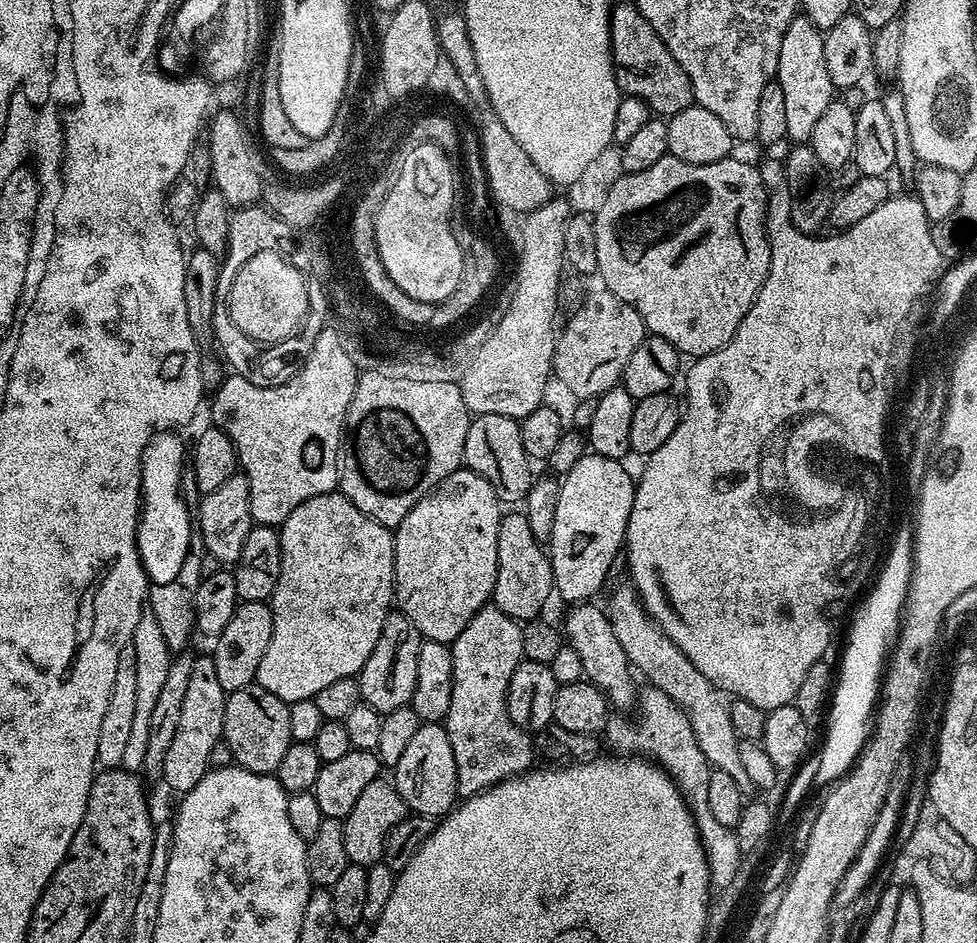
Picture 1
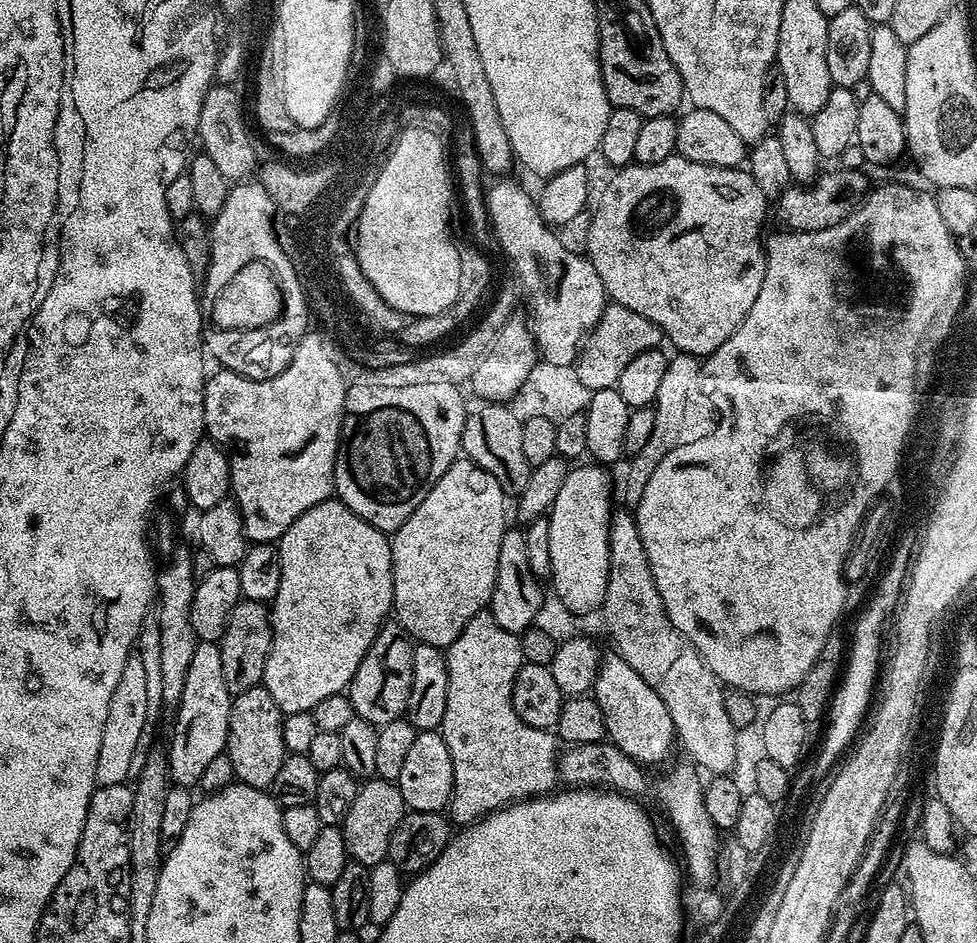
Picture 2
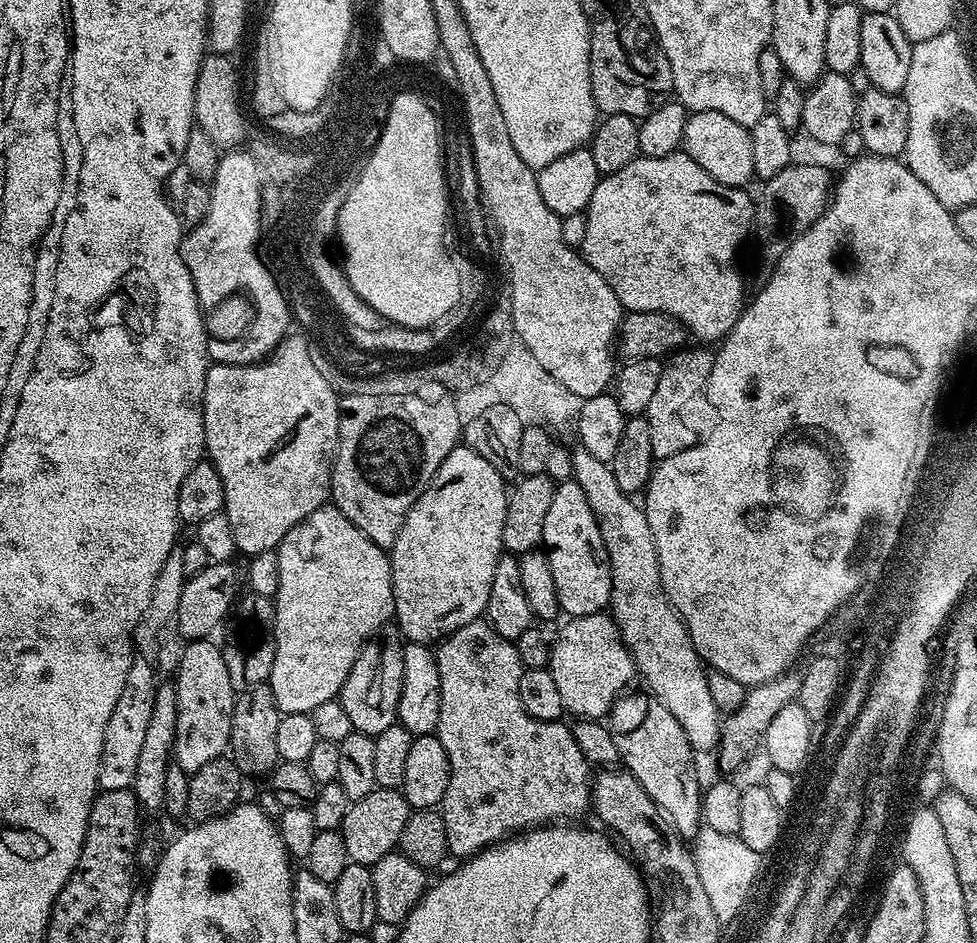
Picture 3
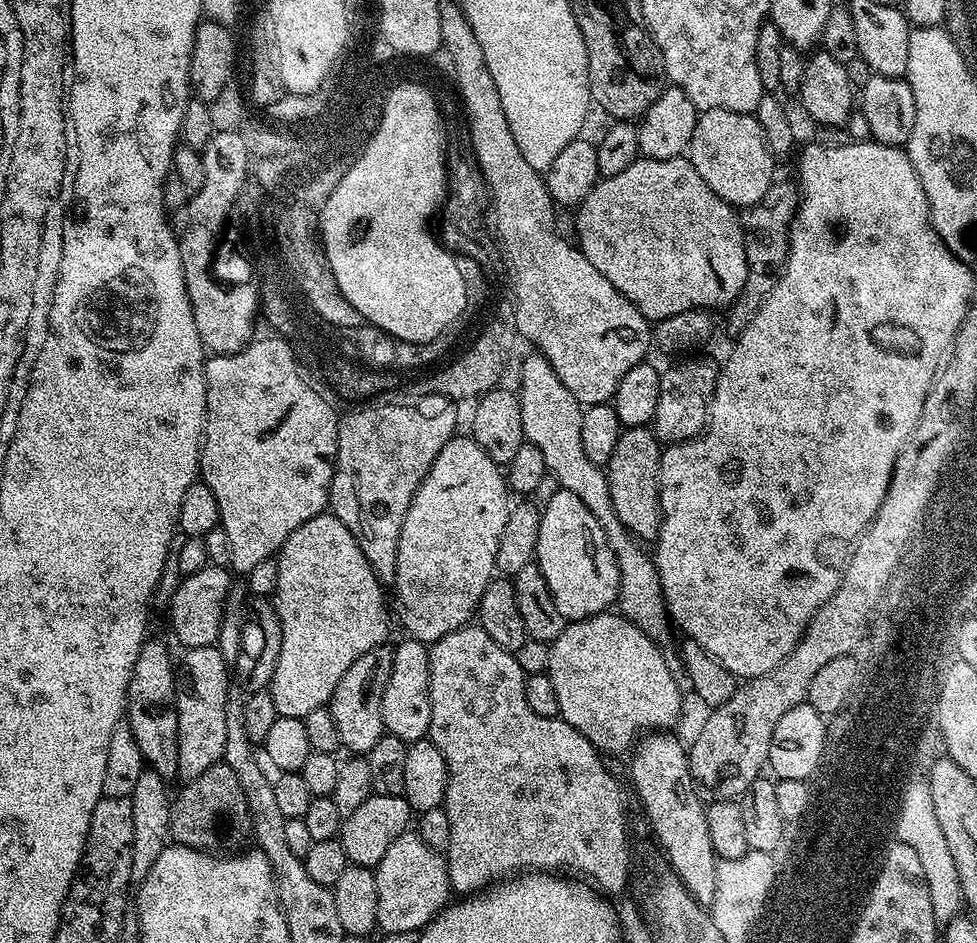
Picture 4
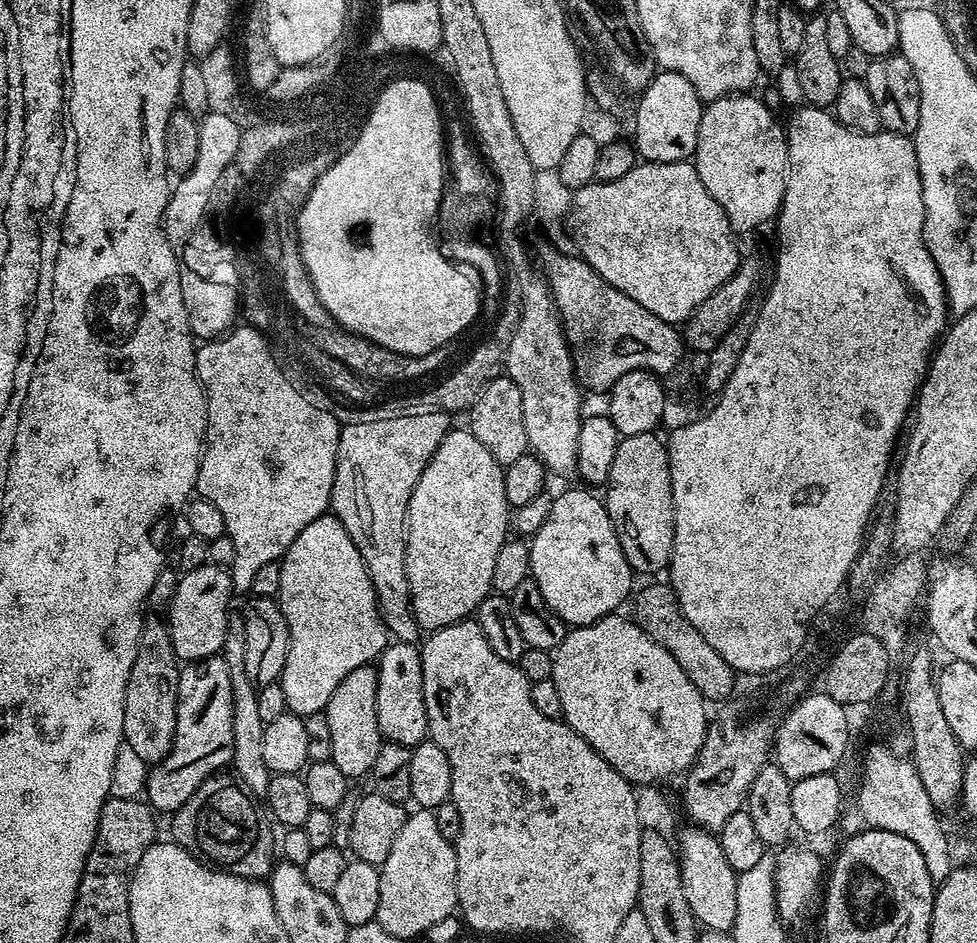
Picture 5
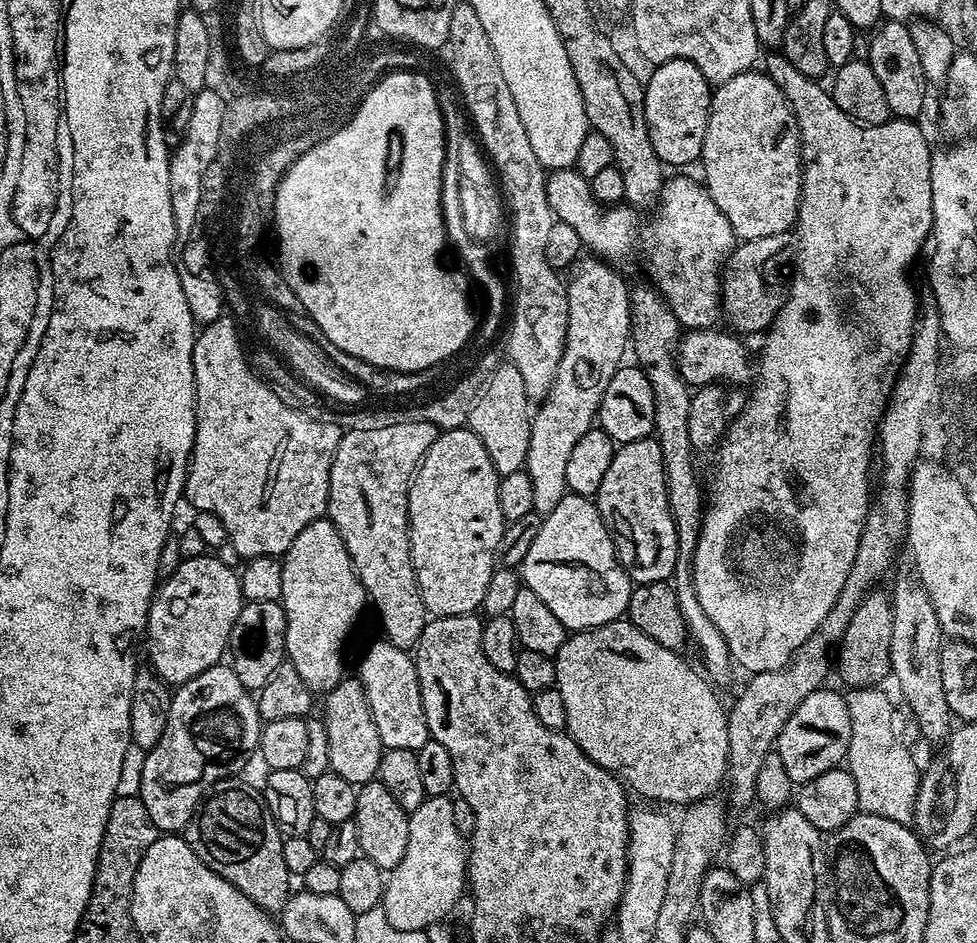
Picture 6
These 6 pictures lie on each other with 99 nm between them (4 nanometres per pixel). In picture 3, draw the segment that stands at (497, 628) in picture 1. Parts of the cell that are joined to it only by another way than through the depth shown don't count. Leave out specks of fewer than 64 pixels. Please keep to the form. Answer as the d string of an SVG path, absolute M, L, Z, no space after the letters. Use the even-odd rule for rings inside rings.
M481 618L445 636L435 653L442 678L442 702L434 735L442 742L450 766L450 782L438 811L445 822L449 853L459 858L474 856L513 834L557 822L572 822L575 816L589 811L592 781L588 759L578 750L578 742L574 742L567 723L539 720L526 714L522 698L518 698L518 682L525 667L520 663L515 643L502 638L487 619Z

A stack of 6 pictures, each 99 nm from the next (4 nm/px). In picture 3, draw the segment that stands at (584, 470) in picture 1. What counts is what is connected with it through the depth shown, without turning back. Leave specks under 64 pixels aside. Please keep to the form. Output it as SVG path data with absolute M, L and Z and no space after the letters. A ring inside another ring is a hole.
M573 479L557 483L554 498L550 502L550 511L546 514L542 544L548 554L550 570L554 574L554 590L558 590L561 613L571 618L604 612L612 598L612 571L608 565L608 555L604 549L602 534L598 530L598 522L590 510L590 502L586 502L586 494L582 492L582 486L578 486Z

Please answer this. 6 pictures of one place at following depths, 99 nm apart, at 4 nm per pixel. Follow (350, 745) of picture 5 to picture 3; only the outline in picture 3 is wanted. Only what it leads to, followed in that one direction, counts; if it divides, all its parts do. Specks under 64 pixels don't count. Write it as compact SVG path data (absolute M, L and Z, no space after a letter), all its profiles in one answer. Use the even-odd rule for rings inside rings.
M385 626L366 641L354 666L350 666L350 674L338 699L355 731L375 738L382 734L382 730L386 730L386 726L397 723L396 711L402 690L402 654L405 643L399 627Z

